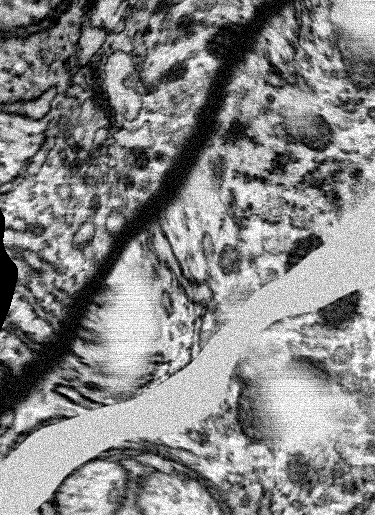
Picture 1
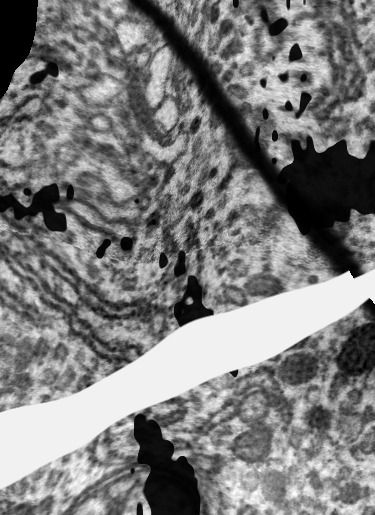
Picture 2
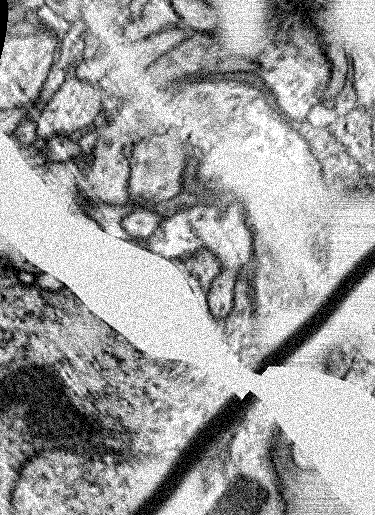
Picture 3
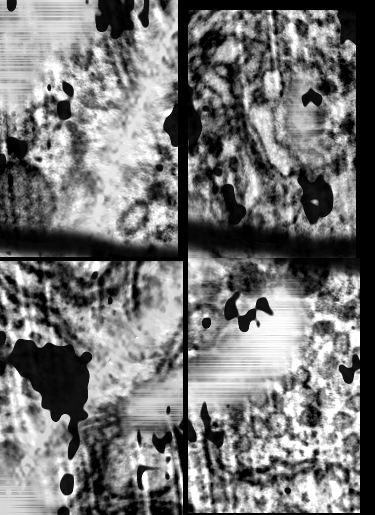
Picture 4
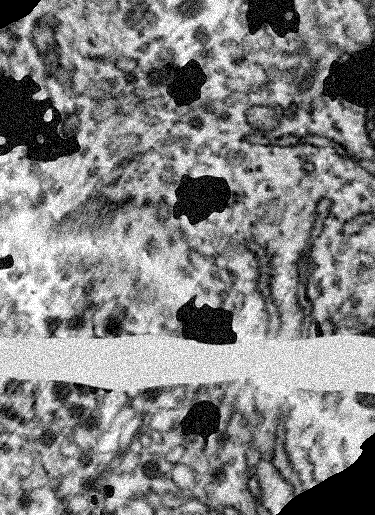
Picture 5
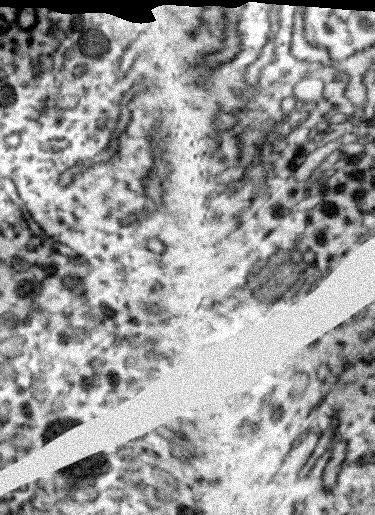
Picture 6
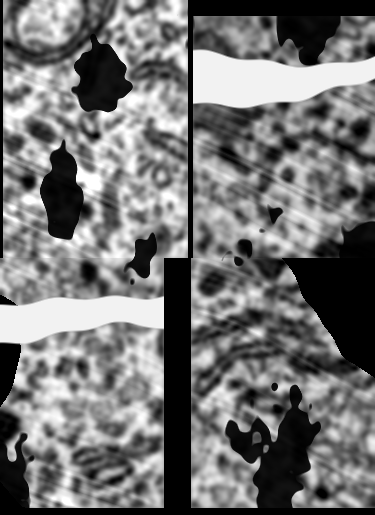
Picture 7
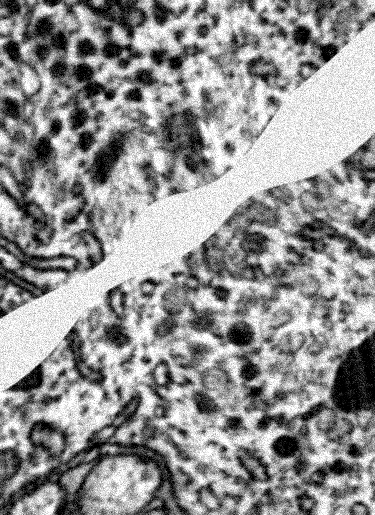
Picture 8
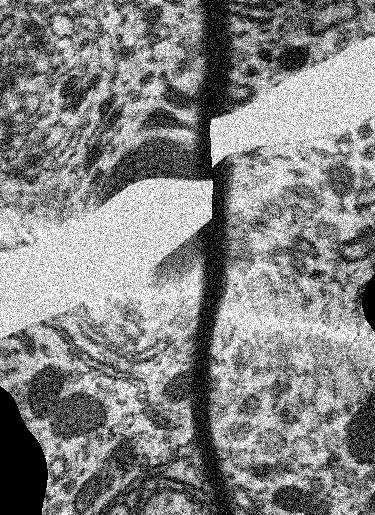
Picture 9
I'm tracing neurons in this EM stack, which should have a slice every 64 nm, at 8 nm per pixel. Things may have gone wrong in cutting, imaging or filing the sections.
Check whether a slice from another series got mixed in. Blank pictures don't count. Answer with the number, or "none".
3

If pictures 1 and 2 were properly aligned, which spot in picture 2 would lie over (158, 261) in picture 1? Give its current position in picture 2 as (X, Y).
(180, 286)

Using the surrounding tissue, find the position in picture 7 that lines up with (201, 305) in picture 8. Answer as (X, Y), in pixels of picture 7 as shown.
(123, 210)

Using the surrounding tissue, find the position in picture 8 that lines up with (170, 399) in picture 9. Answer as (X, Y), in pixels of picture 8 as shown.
(103, 349)

